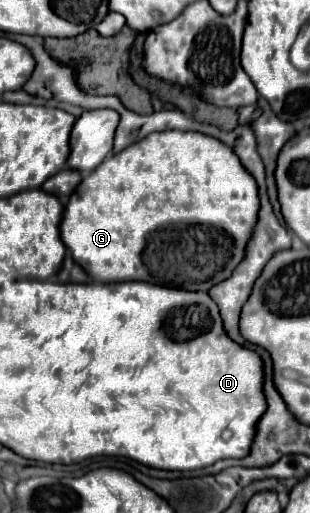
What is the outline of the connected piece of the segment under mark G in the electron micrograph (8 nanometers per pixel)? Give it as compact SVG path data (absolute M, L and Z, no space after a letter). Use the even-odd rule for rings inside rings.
M178 130L154 132L154 134L146 136L144 140L136 142L134 146L128 146L126 150L108 156L94 172L88 174L88 178L84 178L78 184L78 190L74 190L74 194L70 196L70 200L64 208L62 222L60 222L60 238L64 240L66 248L70 246L74 262L80 264L86 270L86 274L92 276L92 280L100 280L100 282L146 280L146 282L154 282L154 284L178 286L184 290L210 290L218 282L218 276L222 274L222 270L228 262L242 262L244 248L252 236L254 222L258 220L258 206L260 206L258 188L256 188L252 174L248 174L248 170L244 170L238 156L232 150L228 150L220 140L200 134L200 132L178 132Z

